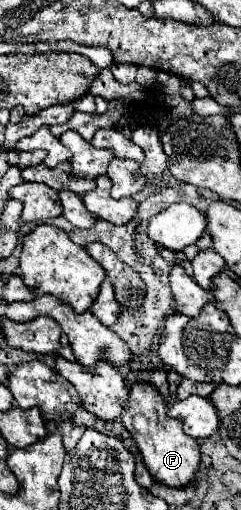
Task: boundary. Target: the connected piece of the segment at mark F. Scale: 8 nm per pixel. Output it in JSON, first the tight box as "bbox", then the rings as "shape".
{"bbox":[120,381,200,487],"shape":[[[136,381],[130,385],[128,401],[124,413],[120,415],[124,427],[134,437],[144,465],[154,475],[156,481],[166,483],[170,487],[184,487],[196,479],[198,465],[200,465],[200,445],[196,439],[188,437],[182,431],[180,421],[168,417],[168,405],[158,389],[146,381]]]}

